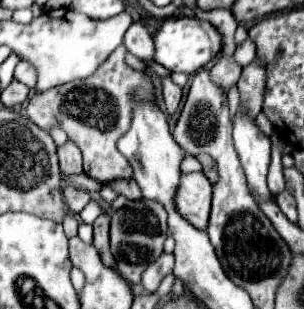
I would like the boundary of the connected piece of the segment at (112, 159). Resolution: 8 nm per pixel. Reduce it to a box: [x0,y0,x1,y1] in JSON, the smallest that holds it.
[27,46,155,184]

